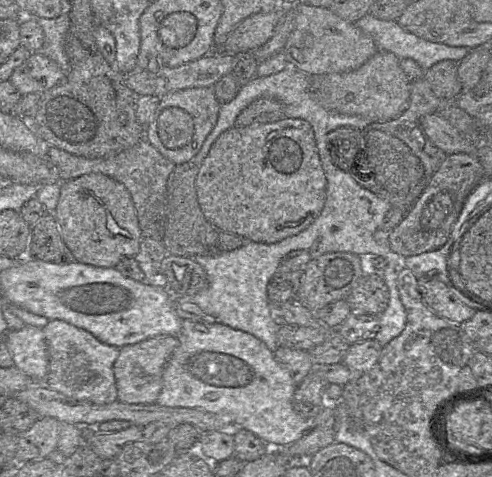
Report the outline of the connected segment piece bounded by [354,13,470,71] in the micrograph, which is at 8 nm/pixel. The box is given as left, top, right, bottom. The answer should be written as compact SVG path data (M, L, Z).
M370 13L354 24L373 39L378 51L391 52L399 59L410 58L423 71L443 60L460 62L470 52L467 47L452 47L422 39L404 30L395 20L381 20Z

